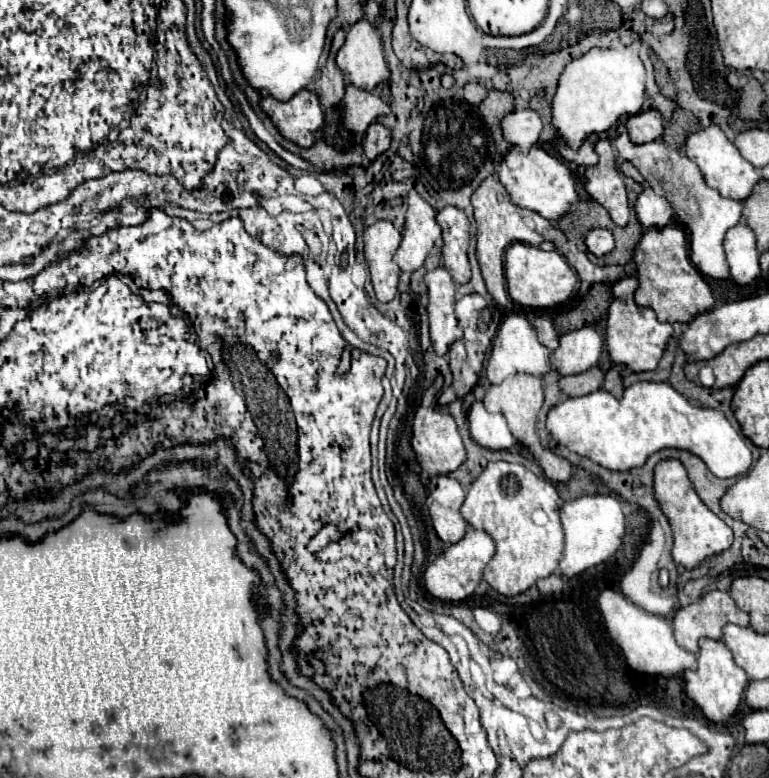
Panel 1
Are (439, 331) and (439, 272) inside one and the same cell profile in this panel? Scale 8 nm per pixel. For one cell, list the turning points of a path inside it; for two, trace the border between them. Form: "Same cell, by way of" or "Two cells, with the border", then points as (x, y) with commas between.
Same cell, by way of (438, 302)

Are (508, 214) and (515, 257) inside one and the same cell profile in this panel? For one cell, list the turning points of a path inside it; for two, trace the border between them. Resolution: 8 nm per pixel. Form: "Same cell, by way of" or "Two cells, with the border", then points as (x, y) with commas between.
Two cells, with the border (516, 306), (507, 292), (507, 284), (505, 282), (505, 271), (503, 268), (506, 249), (510, 245), (515, 244), (515, 242), (538, 246)

